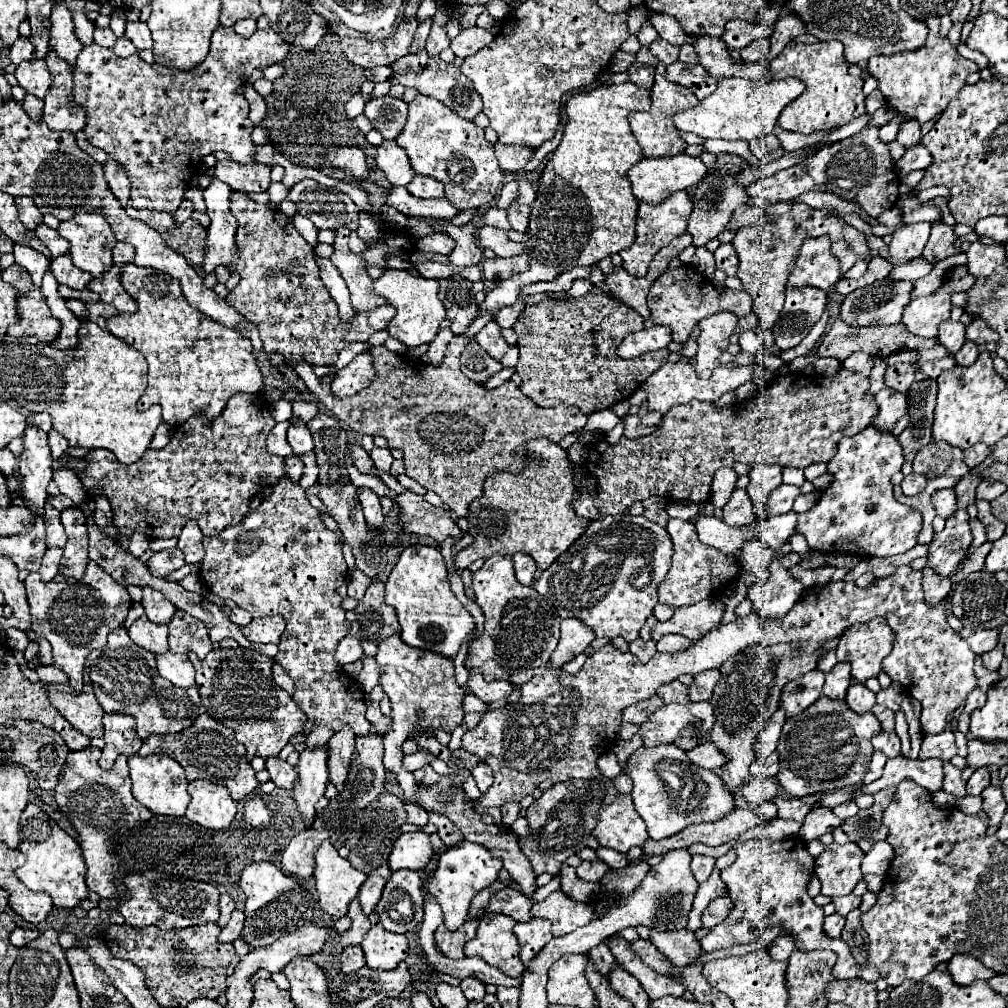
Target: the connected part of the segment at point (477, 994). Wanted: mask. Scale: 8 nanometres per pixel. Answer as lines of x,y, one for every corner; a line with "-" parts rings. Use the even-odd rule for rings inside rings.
465,978
461,980
461,990
467,996
467,1000
481,1000
485,996
485,984
479,978

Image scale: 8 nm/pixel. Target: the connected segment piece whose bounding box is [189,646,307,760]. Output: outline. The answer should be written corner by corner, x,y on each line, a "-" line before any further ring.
213,648
203,660
189,654
197,670
197,688
205,710
223,726
235,730
235,738
247,748
247,760
253,756
277,756
283,746
305,728
307,716
291,696
273,682
273,658
247,648

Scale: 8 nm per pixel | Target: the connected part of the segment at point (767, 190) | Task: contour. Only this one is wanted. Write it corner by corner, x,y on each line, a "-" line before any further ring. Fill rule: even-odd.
865,128
855,136
823,146
819,152
809,156
809,160
757,180
747,188
747,194
763,200
793,200
809,190
831,192
843,200
855,200
867,210
867,214
883,214
893,208
899,196
897,174
889,146
879,140
877,128

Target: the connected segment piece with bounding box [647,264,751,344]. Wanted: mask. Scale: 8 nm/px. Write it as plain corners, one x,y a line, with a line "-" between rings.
681,264
677,268
669,268
663,276
657,278
657,282
651,286
647,304
653,316
655,324
669,326
673,332
675,342
687,342
693,326
699,322
699,318
705,318
707,314
715,314
719,310
731,310
739,318
747,316
751,312
751,296
747,292
737,292
725,288
719,292
709,280
705,280
701,274
697,274
691,266

